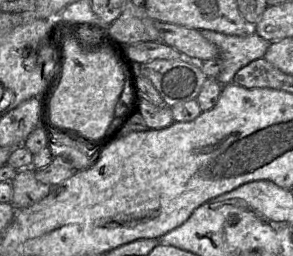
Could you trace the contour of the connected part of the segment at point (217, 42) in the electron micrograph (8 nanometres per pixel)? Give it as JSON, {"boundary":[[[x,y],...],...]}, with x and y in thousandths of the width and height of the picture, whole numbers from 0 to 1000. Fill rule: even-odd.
{"boundary":[[[720,117],[679,121],[744,191],[744,227],[758,238],[758,262],[734,313],[761,336],[795,316],[812,273],[894,227],[922,176],[918,160],[867,121],[826,141],[771,137]]]}

